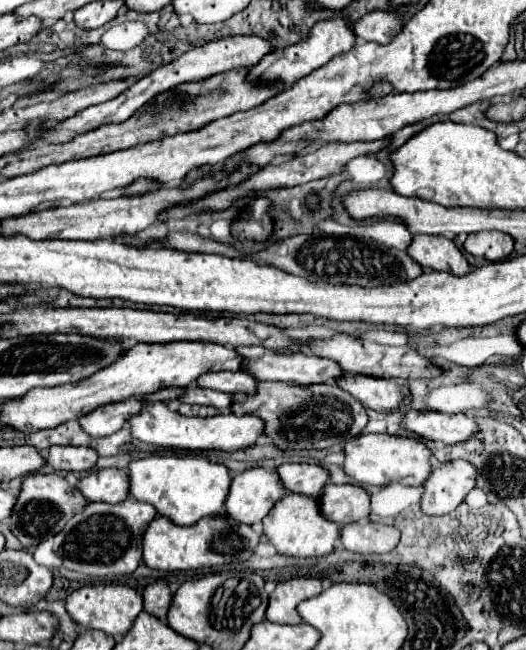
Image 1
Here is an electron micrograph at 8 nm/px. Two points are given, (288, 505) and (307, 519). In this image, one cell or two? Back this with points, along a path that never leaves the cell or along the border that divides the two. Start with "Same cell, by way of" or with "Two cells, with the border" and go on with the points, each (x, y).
Same cell, by way of (302, 511)

